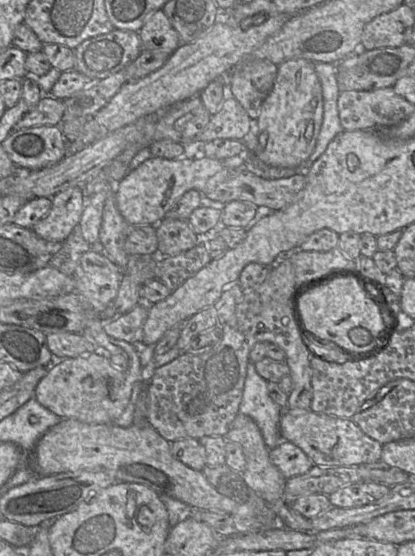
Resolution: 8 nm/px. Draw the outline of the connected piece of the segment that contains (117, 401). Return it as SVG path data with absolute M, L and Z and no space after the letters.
M91 320L82 334L111 354L124 355L128 359L128 369L118 371L109 359L94 352L75 358L55 359L38 383L34 398L62 419L76 419L87 424L113 423L126 409L134 384L145 383L146 369L141 366L138 345L110 337L103 328L105 322Z

